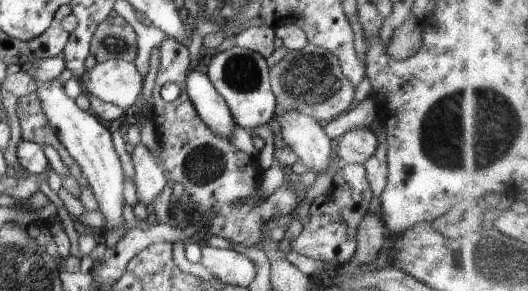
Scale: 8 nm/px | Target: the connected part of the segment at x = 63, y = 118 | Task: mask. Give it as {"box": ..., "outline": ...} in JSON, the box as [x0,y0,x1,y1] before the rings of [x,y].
{"box":[36,78,126,229],"outline":[[[52,78],[43,84],[38,85],[36,90],[41,108],[46,114],[48,123],[53,127],[57,138],[65,147],[65,150],[77,161],[81,167],[83,176],[90,184],[95,198],[98,200],[99,211],[106,218],[106,226],[111,229],[123,226],[123,205],[126,204],[123,198],[123,168],[119,156],[113,147],[113,140],[109,130],[97,120],[92,113],[83,111],[71,97],[67,96],[64,89],[64,82]]]}

